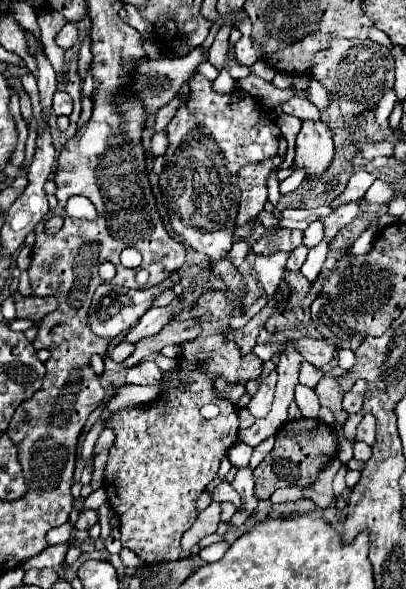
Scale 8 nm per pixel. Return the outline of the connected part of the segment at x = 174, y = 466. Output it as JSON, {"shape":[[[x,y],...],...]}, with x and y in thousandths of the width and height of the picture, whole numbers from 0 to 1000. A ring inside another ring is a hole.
{"shape":[[[532,492],[507,496],[493,503],[488,516],[468,523],[468,533],[493,543],[498,564],[493,577],[473,577],[463,584],[448,584],[448,604],[438,608],[438,632],[404,635],[404,642],[443,642],[458,645],[463,655],[453,662],[414,655],[394,676],[374,689],[350,693],[310,693],[286,699],[266,713],[266,727],[286,733],[281,757],[266,774],[266,791],[256,801],[256,829],[266,835],[266,856],[296,879],[296,903],[300,903],[300,927],[325,934],[335,944],[345,944],[360,954],[379,951],[438,951],[448,944],[443,913],[448,907],[478,890],[488,869],[483,869],[483,849],[507,832],[512,818],[537,805],[542,778],[571,761],[571,754],[586,744],[586,699],[571,683],[537,679],[527,672],[527,645],[586,645],[611,649],[640,638],[645,632],[645,611],[635,611],[626,601],[596,604],[581,581],[576,581],[576,560],[562,560],[562,577],[552,581],[552,560],[567,547],[567,533],[581,523],[581,513],[562,509],[562,499]],[[502,686],[542,686],[542,703],[532,710],[502,713],[493,706],[493,693]]]}

